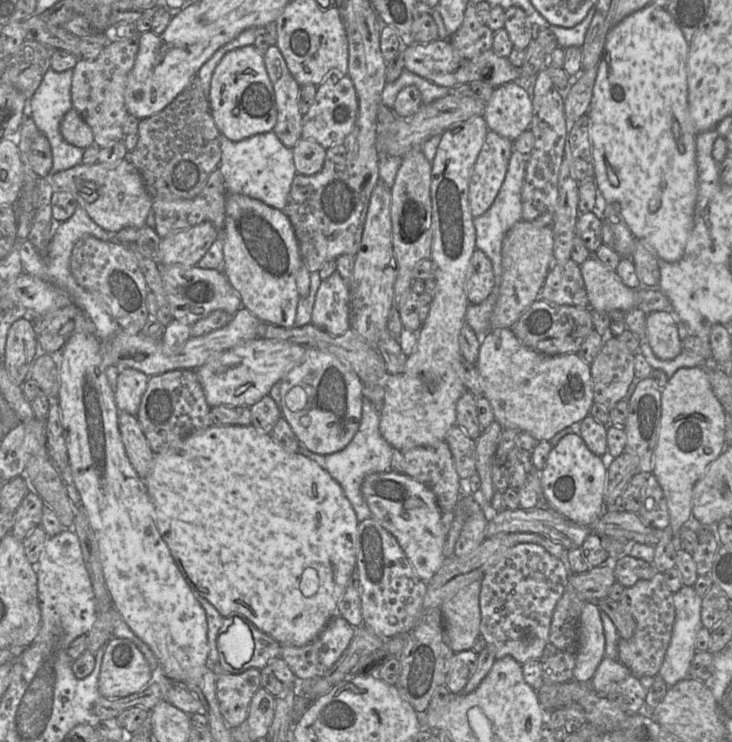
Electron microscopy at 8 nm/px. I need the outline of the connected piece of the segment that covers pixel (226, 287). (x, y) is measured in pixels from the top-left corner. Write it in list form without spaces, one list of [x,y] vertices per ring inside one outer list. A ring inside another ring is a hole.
[[[157,264],[166,297],[173,318],[192,326],[215,310],[223,310],[234,315],[241,307],[242,301],[233,289],[227,277],[218,269],[202,269],[197,265],[191,267]]]

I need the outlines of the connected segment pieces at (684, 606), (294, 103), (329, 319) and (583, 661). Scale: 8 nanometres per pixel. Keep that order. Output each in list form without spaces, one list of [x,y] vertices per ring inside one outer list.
[[[683,585],[674,593],[675,620],[669,646],[659,675],[668,687],[689,677],[691,661],[696,654],[695,641],[701,622],[702,597],[693,586]]]
[[[270,45],[264,54],[268,76],[275,92],[277,121],[273,132],[288,148],[293,148],[301,139],[303,115],[299,109],[301,86],[288,69],[278,46]]]
[[[338,271],[322,280],[316,293],[311,324],[332,336],[351,329],[350,291]]]
[[[584,602],[578,624],[578,653],[573,678],[582,683],[591,682],[605,657],[605,637],[596,602]]]

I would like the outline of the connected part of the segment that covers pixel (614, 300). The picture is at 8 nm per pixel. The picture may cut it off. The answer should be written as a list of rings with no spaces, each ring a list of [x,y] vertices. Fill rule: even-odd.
[[[595,255],[579,266],[591,310],[608,313],[636,307],[636,289],[626,286],[616,271],[601,263]]]

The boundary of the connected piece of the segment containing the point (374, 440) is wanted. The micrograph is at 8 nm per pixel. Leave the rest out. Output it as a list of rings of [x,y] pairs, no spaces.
[[[362,398],[362,417],[358,431],[351,442],[341,451],[320,455],[312,453],[304,445],[299,444],[301,455],[315,461],[321,468],[326,470],[330,476],[342,487],[345,496],[351,503],[358,522],[362,522],[371,517],[371,511],[363,497],[361,485],[364,478],[372,473],[391,472],[392,447],[381,436],[379,431],[380,412],[369,399]]]

